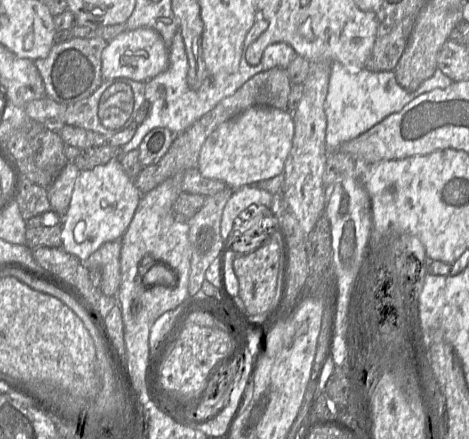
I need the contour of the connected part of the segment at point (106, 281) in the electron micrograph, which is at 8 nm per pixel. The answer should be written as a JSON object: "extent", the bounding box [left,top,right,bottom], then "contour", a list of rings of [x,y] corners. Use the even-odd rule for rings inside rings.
{"extent":[82,239,121,297],"contour":[[[121,239],[106,242],[82,261],[91,284],[108,297],[116,296],[120,287],[121,247]]]}

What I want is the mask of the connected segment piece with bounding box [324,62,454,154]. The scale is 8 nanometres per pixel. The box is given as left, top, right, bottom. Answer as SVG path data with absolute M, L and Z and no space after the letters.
M333 62L324 103L328 154L337 151L342 144L363 134L388 115L399 112L417 96L435 89L447 88L453 82L438 68L415 91L408 91L399 85L394 71L373 72L365 68L347 68L339 62Z

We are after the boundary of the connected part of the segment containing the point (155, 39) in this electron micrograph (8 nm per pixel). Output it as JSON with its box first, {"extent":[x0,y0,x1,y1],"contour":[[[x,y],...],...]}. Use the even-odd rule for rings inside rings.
{"extent":[102,28,169,82],"contour":[[[151,28],[126,29],[109,41],[102,51],[103,80],[113,78],[128,78],[147,82],[167,69],[169,65],[169,50],[158,32]]]}

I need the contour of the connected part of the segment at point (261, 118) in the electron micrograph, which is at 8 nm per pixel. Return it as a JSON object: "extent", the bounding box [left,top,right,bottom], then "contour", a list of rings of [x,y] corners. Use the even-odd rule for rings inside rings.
{"extent":[196,106,295,189],"contour":[[[256,106],[221,124],[203,144],[196,169],[206,178],[239,189],[284,172],[292,147],[295,124],[292,112],[274,107]]]}

